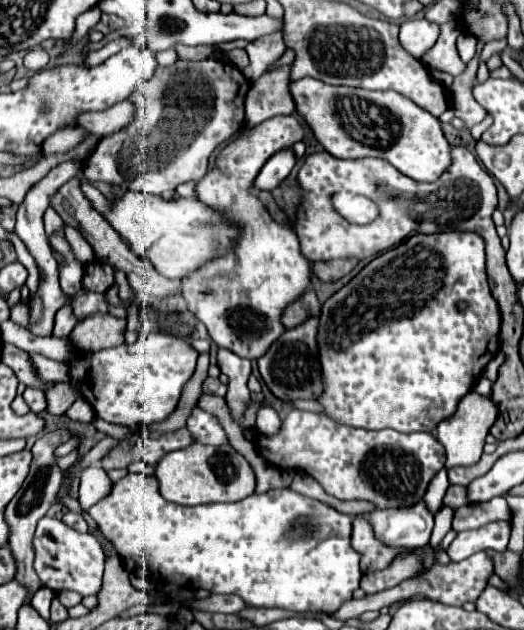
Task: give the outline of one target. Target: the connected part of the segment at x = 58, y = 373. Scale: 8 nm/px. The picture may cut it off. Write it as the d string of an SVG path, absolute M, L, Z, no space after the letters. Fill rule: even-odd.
M31 354L31 358L43 382L67 382L67 380L71 382L73 380L71 366L65 366L63 362L55 362L39 354Z

